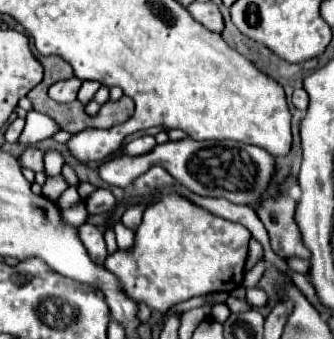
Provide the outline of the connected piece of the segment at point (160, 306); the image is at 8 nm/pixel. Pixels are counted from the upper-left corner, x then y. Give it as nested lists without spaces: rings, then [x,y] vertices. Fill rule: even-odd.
[[[165,194],[145,210],[133,248],[109,254],[105,266],[121,280],[123,290],[133,300],[145,302],[151,310],[165,314],[175,304],[193,296],[239,288],[249,240],[251,232],[245,226],[219,218],[181,194]]]

